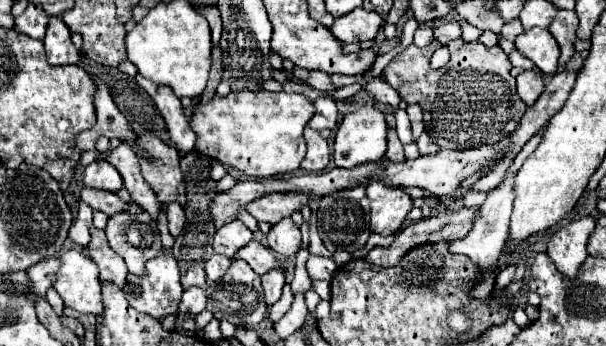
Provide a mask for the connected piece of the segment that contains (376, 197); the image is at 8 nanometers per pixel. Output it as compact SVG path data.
M382 182L368 184L366 196L370 200L370 230L382 236L394 234L412 208L412 198L402 188L386 188Z

